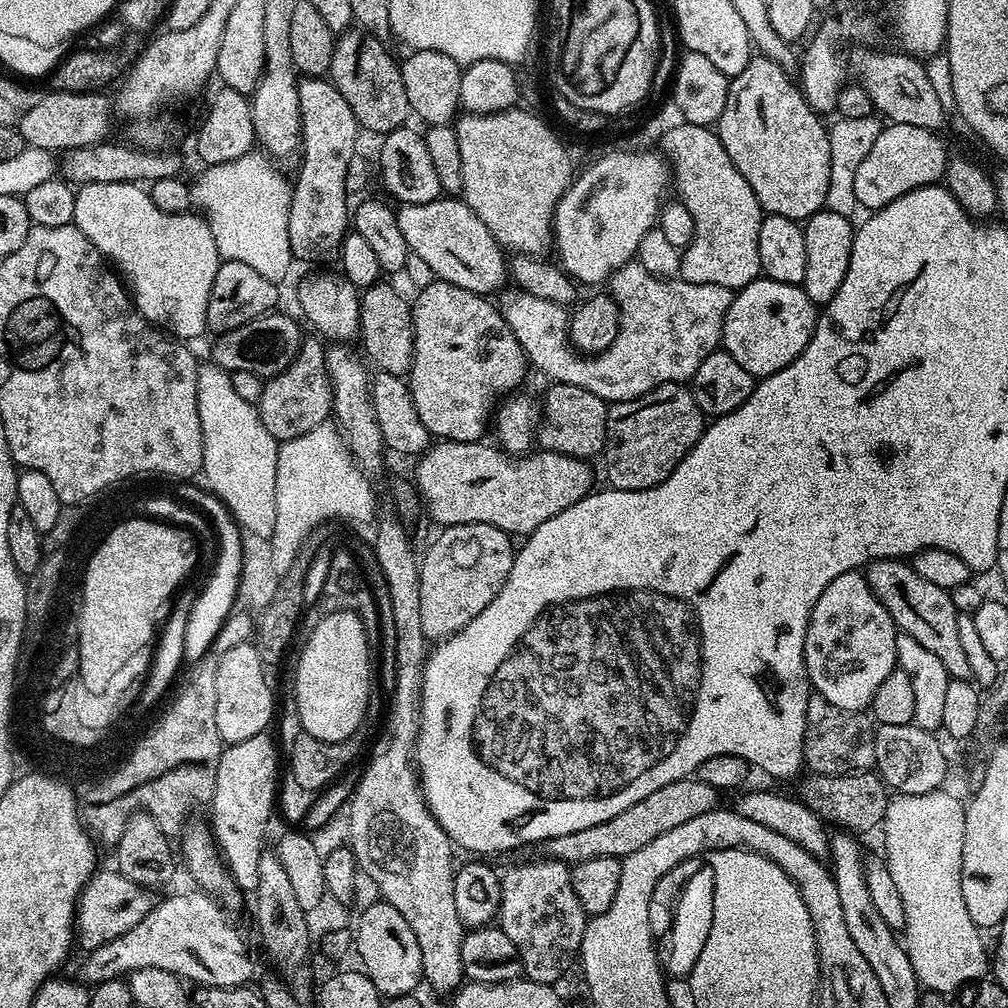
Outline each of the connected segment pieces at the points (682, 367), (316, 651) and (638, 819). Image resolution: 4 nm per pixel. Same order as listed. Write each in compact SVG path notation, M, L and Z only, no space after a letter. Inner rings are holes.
M655 276L652 279L652 304L636 304L636 308L620 312L619 334L606 351L597 353L594 357L580 355L568 339L568 332L554 330L552 308L556 303L552 300L534 298L520 292L517 300L499 301L498 307L533 369L538 368L553 383L580 386L613 404L644 396L659 385L689 381L701 362L721 345L726 311L734 296L733 289L718 286L717 283L687 283L679 278L662 279Z
M330 612L321 615L321 617L321 620L313 626L312 633L309 634L308 641L305 642L304 649L301 650L300 657L296 660L296 716L300 719L299 727L306 734L314 734L314 738L322 738L322 742L342 742L346 738L350 738L350 734L361 731L364 724L364 716L368 712L368 700L374 694L374 688L372 688L372 668L374 668L374 664L373 661L368 659L368 639L358 614Z
M695 778L670 782L659 790L654 790L654 794L646 794L642 802L626 806L622 814L614 814L614 818L598 822L598 826L586 826L582 830L573 830L571 834L558 834L543 841L543 855L569 866L590 862L594 858L614 858L621 861L625 856L634 854L634 850L642 850L646 842L654 842L658 834L666 834L666 830L674 830L674 826L682 826L682 822L690 822L690 818L698 818L698 814L712 811L718 804L716 796L717 789Z

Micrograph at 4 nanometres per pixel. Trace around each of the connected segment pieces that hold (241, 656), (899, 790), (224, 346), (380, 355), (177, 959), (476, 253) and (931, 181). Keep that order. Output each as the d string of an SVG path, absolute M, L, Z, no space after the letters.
M255 643L234 646L222 654L218 662L218 703L214 718L225 745L246 742L246 738L254 738L254 734L269 731L268 723L276 712L276 696L272 693L272 687L264 673L264 663Z
M913 723L902 726L882 724L876 728L874 768L880 779L893 793L909 796L935 792L945 787L944 779L948 776L948 760L944 757L944 752L936 739L933 733L922 730Z
M273 310L234 330L221 332L213 340L216 341L212 344L211 363L225 368L230 374L238 370L250 370L250 374L267 378L282 374L282 370L292 365L292 360L300 352L302 335L299 326L290 317L283 316L280 310Z
M377 282L359 293L360 328L359 339L364 339L362 352L369 361L373 360L379 371L395 376L407 377L412 370L414 358L414 326L412 304L392 284Z
M191 891L161 899L134 930L126 930L122 938L114 938L114 942L106 942L106 946L91 949L84 964L83 979L95 986L127 977L134 970L153 968L166 970L185 982L193 980L196 986L242 988L251 985L257 979L256 960L243 934L228 921L229 913L220 901L207 892Z
M441 198L434 202L425 204L405 204L396 213L398 227L402 229L402 238L406 238L408 251L413 257L416 256L429 268L431 274L437 280L445 280L454 286L462 286L462 290L470 290L474 294L485 298L491 297L491 292L496 292L503 286L504 280L509 279L510 264L506 259L505 249L500 247L500 243L490 234L486 222L470 210L470 206L465 204L460 198Z
M888 124L881 127L878 138L874 138L874 146L870 146L870 154L866 154L866 158L858 162L858 170L854 170L854 198L857 205L867 210L884 208L916 188L939 185L950 159L950 152L944 149L940 138L937 133L922 130L922 126Z

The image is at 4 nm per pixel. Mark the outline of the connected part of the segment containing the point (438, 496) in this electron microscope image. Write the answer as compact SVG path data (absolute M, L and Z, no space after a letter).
M440 440L433 443L423 456L415 461L414 488L436 526L449 524L489 524L509 534L530 534L542 522L562 514L574 502L593 491L592 464L566 454L536 450L531 454L516 455L499 446L491 448L488 442L454 442Z

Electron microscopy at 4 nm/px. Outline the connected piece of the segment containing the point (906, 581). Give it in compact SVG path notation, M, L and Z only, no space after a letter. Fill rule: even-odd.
M900 558L874 560L867 565L866 575L870 590L874 590L878 602L886 606L890 618L903 635L922 642L930 654L938 654L951 679L972 680L969 662L958 639L958 613L949 589L934 586L934 582L921 578L911 563Z

